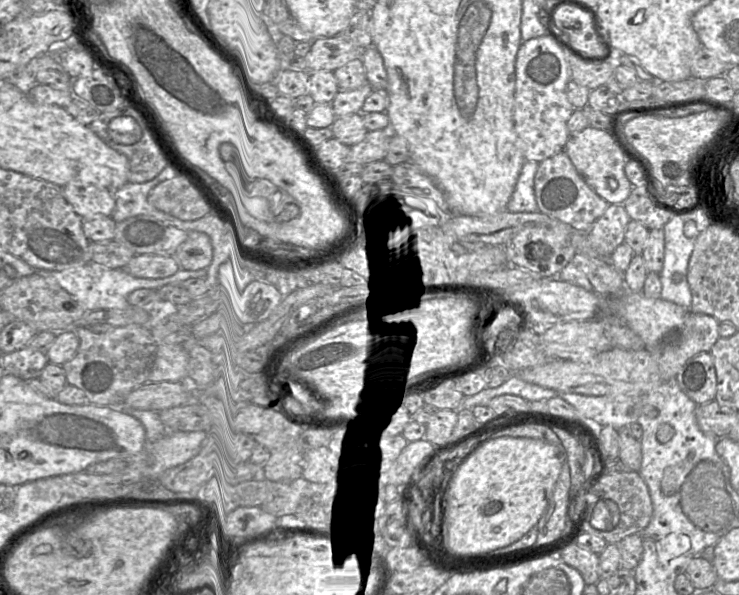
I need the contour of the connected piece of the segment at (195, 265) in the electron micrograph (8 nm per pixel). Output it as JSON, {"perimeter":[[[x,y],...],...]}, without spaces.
{"perimeter":[[[198,231],[188,232],[187,239],[173,255],[181,269],[200,270],[207,268],[213,260],[210,237]]]}

